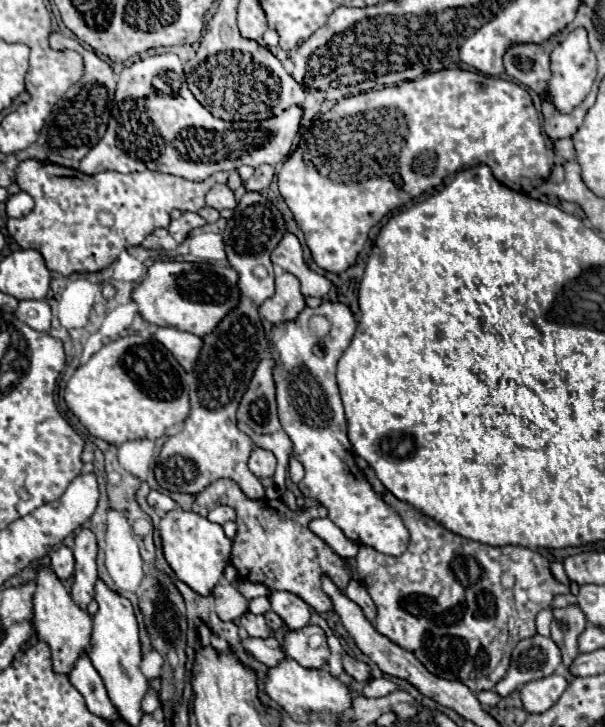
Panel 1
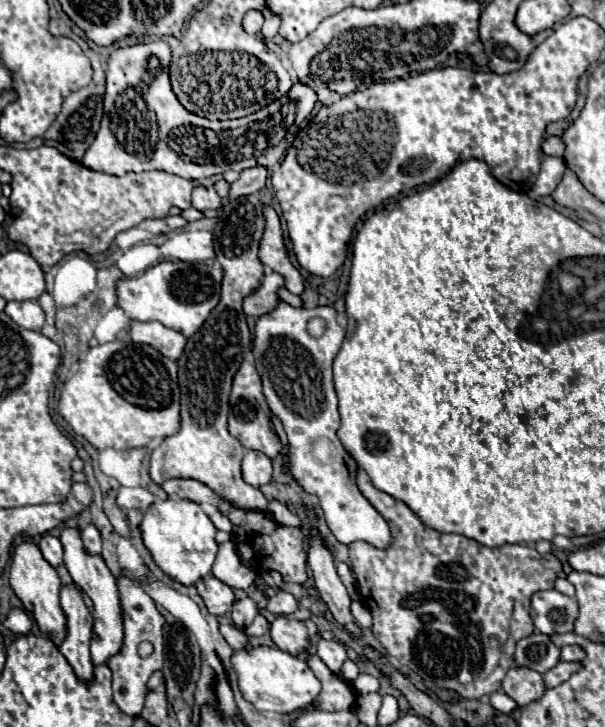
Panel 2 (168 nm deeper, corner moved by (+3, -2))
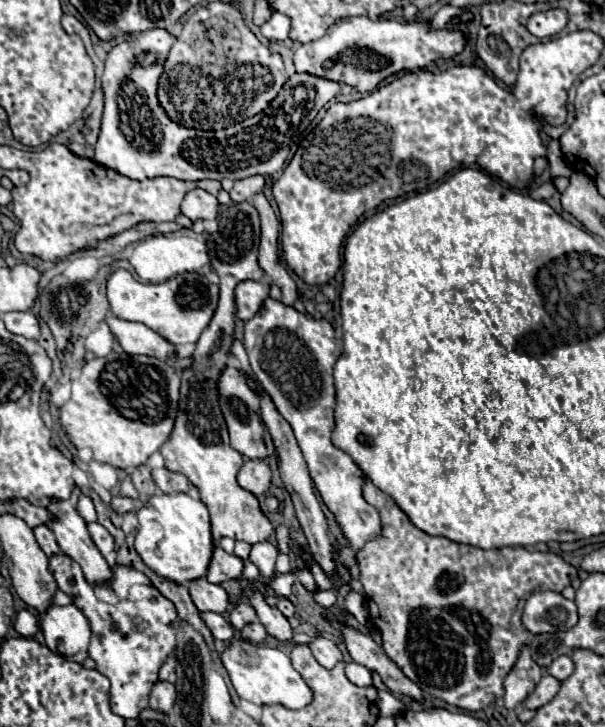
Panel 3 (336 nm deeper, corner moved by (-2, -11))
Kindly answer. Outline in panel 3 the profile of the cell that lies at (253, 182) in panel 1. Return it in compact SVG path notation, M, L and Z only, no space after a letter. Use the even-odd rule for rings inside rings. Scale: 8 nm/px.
M248 176L248 178L234 182L234 188L230 190L230 198L234 202L248 202L248 200L252 200L254 192L260 192L262 188L264 188L262 176Z

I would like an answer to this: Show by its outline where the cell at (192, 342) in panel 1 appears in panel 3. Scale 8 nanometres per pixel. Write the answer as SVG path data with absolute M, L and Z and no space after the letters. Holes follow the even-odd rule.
M108 316L106 324L126 354L146 354L160 360L170 360L176 352L168 340L140 322L126 322L116 316Z

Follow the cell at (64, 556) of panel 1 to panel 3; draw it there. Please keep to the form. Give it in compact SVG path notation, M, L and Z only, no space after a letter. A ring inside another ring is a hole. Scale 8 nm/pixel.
M44 524L36 526L34 536L36 536L38 546L46 552L46 556L52 556L52 554L60 552L60 546L58 546L58 542L56 542L56 538L54 538L54 534L52 534L52 530L48 526L44 526Z

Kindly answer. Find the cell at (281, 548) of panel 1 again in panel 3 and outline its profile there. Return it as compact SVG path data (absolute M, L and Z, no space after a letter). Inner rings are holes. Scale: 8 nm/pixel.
M168 468L152 470L152 478L154 478L156 486L158 486L162 492L166 492L166 494L188 492L188 490L190 490L190 482L186 480L186 476L180 474L180 472L170 472Z

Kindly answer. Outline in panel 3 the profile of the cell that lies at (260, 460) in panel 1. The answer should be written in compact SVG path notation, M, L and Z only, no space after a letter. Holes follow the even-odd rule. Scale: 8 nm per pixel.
M246 460L236 480L240 480L238 484L254 496L266 494L266 490L270 488L270 468L262 460Z

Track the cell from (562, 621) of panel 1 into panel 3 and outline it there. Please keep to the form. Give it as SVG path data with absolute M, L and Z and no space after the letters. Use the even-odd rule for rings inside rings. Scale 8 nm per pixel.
M534 592L522 612L522 624L532 634L568 630L576 622L576 604L558 592Z

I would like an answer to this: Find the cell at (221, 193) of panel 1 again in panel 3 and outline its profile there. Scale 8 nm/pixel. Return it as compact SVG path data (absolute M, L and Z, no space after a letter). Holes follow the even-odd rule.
M202 188L190 190L182 200L182 214L188 216L192 222L214 220L218 214L218 200Z

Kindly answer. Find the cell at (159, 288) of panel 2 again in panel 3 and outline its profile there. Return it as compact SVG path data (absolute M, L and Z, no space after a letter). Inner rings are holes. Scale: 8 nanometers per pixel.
M120 268L110 274L106 294L110 310L116 318L128 322L142 322L174 346L198 342L200 334L210 324L218 304L218 286L210 284L204 276L196 272L186 272L160 284L144 284L138 282L128 270Z

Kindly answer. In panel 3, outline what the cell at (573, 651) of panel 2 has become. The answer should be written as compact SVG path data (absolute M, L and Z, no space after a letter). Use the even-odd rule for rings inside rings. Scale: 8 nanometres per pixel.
M560 656L556 658L548 668L546 668L546 674L554 676L556 680L566 680L570 676L570 672L574 672L574 662L570 656Z

